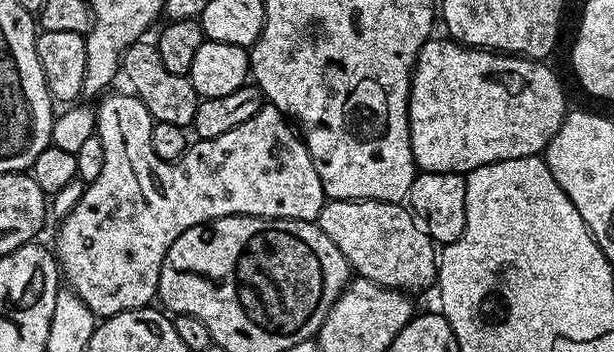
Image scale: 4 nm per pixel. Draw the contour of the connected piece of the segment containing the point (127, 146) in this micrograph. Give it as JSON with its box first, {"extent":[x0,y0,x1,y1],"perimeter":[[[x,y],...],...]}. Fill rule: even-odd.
{"extent":[56,94,327,317],"perimeter":[[[103,94],[102,104],[96,107],[96,134],[104,145],[104,169],[100,169],[100,177],[85,188],[79,203],[57,224],[56,258],[61,274],[96,317],[137,311],[139,307],[153,304],[158,294],[162,262],[172,241],[196,225],[229,215],[314,221],[322,204],[327,202],[309,149],[299,132],[286,124],[288,119],[284,112],[275,106],[263,104],[244,125],[228,129],[228,133],[220,133],[220,137],[195,140],[187,146],[181,159],[166,163],[156,157],[152,149],[150,134],[155,122],[138,96],[110,94]]]}

